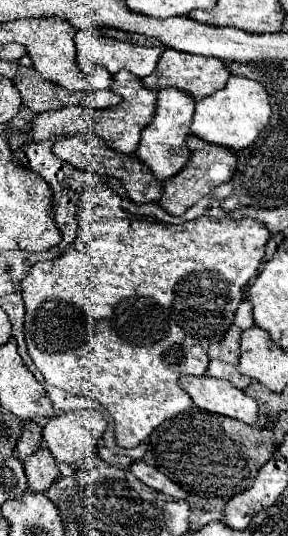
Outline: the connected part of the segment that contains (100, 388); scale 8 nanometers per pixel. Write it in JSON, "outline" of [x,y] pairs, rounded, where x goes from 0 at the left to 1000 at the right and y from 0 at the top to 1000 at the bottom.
{"outline":[[[340,345],[313,353],[306,360],[285,360],[278,371],[278,394],[271,394],[271,438],[250,457],[222,465],[222,472],[181,487],[132,487],[125,494],[104,498],[97,513],[76,524],[76,558],[90,569],[90,599],[83,599],[83,621],[90,621],[90,640],[97,640],[97,662],[111,666],[118,681],[132,692],[153,700],[153,711],[167,718],[208,722],[250,737],[306,737],[340,744],[347,756],[389,774],[403,789],[403,830],[417,834],[472,834],[500,819],[521,815],[521,808],[576,782],[646,767],[667,759],[660,737],[618,718],[625,700],[708,700],[722,685],[722,647],[750,636],[771,632],[771,625],[792,618],[813,584],[840,562],[840,543],[854,528],[889,513],[896,494],[917,483],[917,465],[938,446],[938,431],[889,409],[840,405],[840,409],[743,409],[743,405],[688,405],[674,412],[646,412],[632,420],[569,420],[549,412],[507,412],[507,409],[472,409],[451,401],[438,390],[424,390],[424,371],[417,364],[382,349],[382,345]]]}

